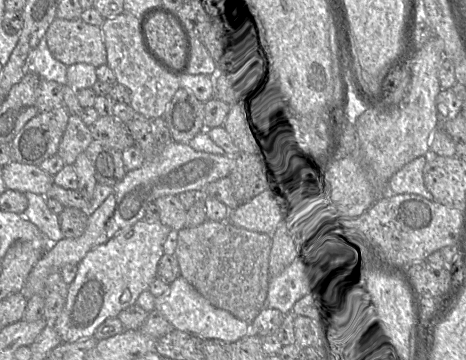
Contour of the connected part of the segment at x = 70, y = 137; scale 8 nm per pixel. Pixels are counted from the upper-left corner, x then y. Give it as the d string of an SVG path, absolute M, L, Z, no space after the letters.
M71 114L61 141L57 154L64 164L74 164L77 156L85 152L93 140L90 128L77 114Z

